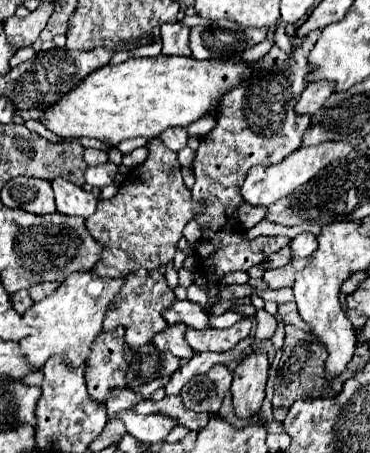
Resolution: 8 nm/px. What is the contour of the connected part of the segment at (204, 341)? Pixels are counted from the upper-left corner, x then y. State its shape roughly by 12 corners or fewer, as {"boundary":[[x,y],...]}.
{"boundary":[[241,319],[229,329],[185,329],[195,353],[231,351],[251,331]]}

